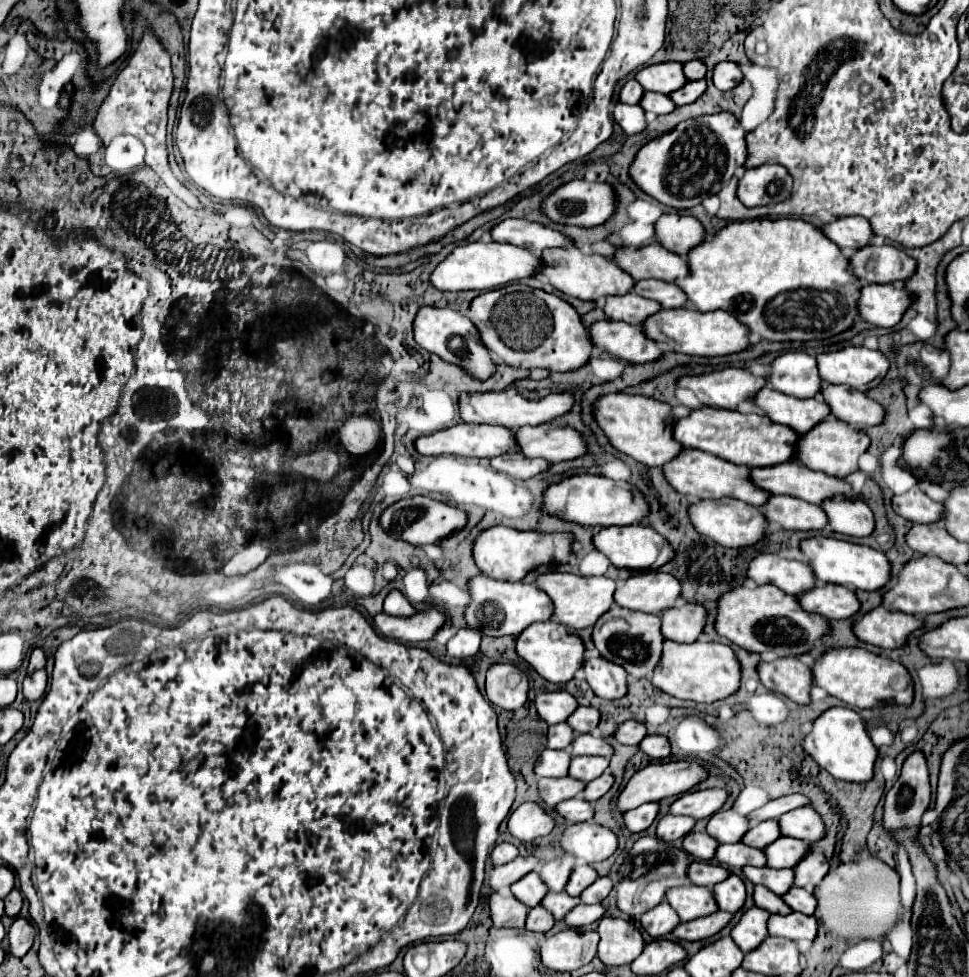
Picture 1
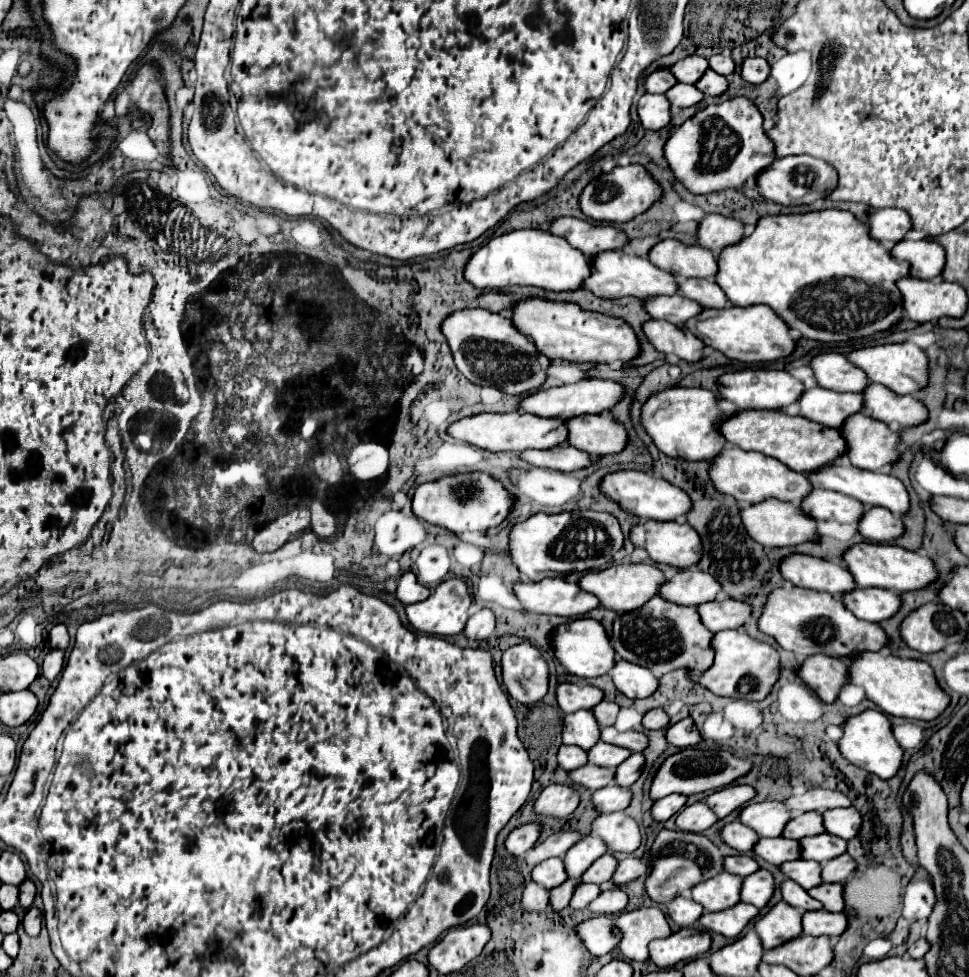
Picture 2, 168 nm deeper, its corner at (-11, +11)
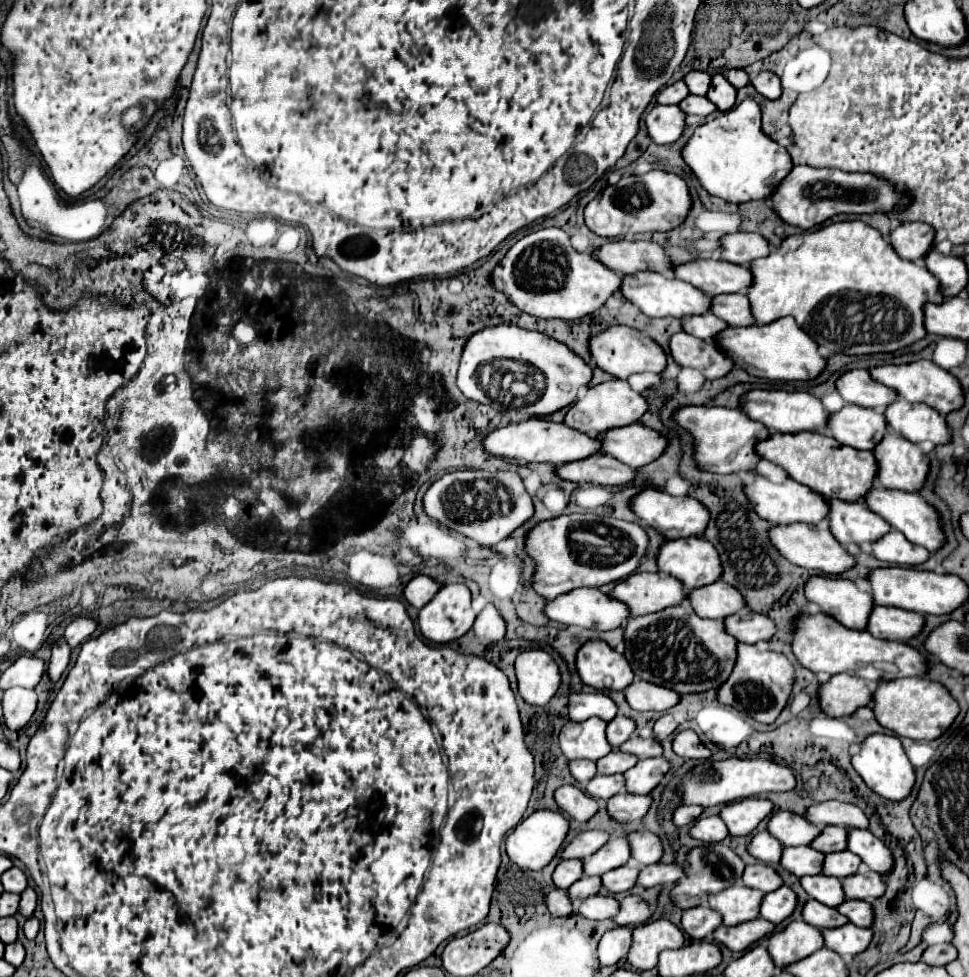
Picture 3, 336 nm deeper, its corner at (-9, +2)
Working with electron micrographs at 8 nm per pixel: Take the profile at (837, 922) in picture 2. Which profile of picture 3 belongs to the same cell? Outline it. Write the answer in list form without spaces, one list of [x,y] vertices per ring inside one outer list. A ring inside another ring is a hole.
[[[852,923],[834,929],[824,929],[822,935],[826,939],[826,947],[836,951],[838,955],[856,955],[864,951],[872,939],[870,929],[862,929]]]

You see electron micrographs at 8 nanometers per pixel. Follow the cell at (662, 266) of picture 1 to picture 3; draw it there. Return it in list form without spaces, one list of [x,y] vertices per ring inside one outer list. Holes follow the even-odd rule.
[[[696,259],[676,265],[672,269],[672,275],[676,279],[692,283],[708,297],[720,293],[742,293],[752,281],[752,275],[746,267],[714,259]]]

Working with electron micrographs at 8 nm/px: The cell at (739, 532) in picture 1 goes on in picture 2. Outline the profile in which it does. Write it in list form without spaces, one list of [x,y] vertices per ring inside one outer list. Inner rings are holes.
[[[764,500],[760,504],[742,508],[742,520],[748,534],[762,546],[786,548],[786,546],[798,546],[804,542],[820,540],[818,530],[816,530],[816,520],[810,518],[798,504],[784,504],[780,500]]]

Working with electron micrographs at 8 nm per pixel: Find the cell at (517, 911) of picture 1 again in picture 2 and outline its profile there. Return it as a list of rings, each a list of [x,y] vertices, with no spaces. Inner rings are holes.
[[[528,882],[522,894],[522,906],[526,910],[548,910],[550,904],[550,890],[538,882]]]

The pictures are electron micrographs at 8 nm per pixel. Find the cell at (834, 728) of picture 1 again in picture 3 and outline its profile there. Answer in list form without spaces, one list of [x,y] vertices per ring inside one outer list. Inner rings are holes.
[[[888,733],[868,735],[860,743],[860,751],[856,755],[852,755],[852,767],[874,793],[878,793],[886,799],[892,799],[892,801],[902,801],[904,797],[908,797],[908,793],[912,791],[914,779],[916,779],[914,767],[910,765],[900,739],[896,735],[888,735]]]

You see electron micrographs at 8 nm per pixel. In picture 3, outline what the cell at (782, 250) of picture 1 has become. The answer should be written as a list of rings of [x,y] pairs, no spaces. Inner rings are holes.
[[[842,221],[816,231],[790,235],[782,239],[778,247],[772,247],[770,255],[752,261],[748,269],[752,273],[752,285],[746,289],[746,297],[756,323],[770,323],[786,315],[794,317],[798,327],[818,343],[822,357],[834,353],[872,355],[904,349],[926,335],[922,325],[924,303],[944,301],[938,295],[938,279],[922,263],[900,259],[890,243],[862,221]]]

